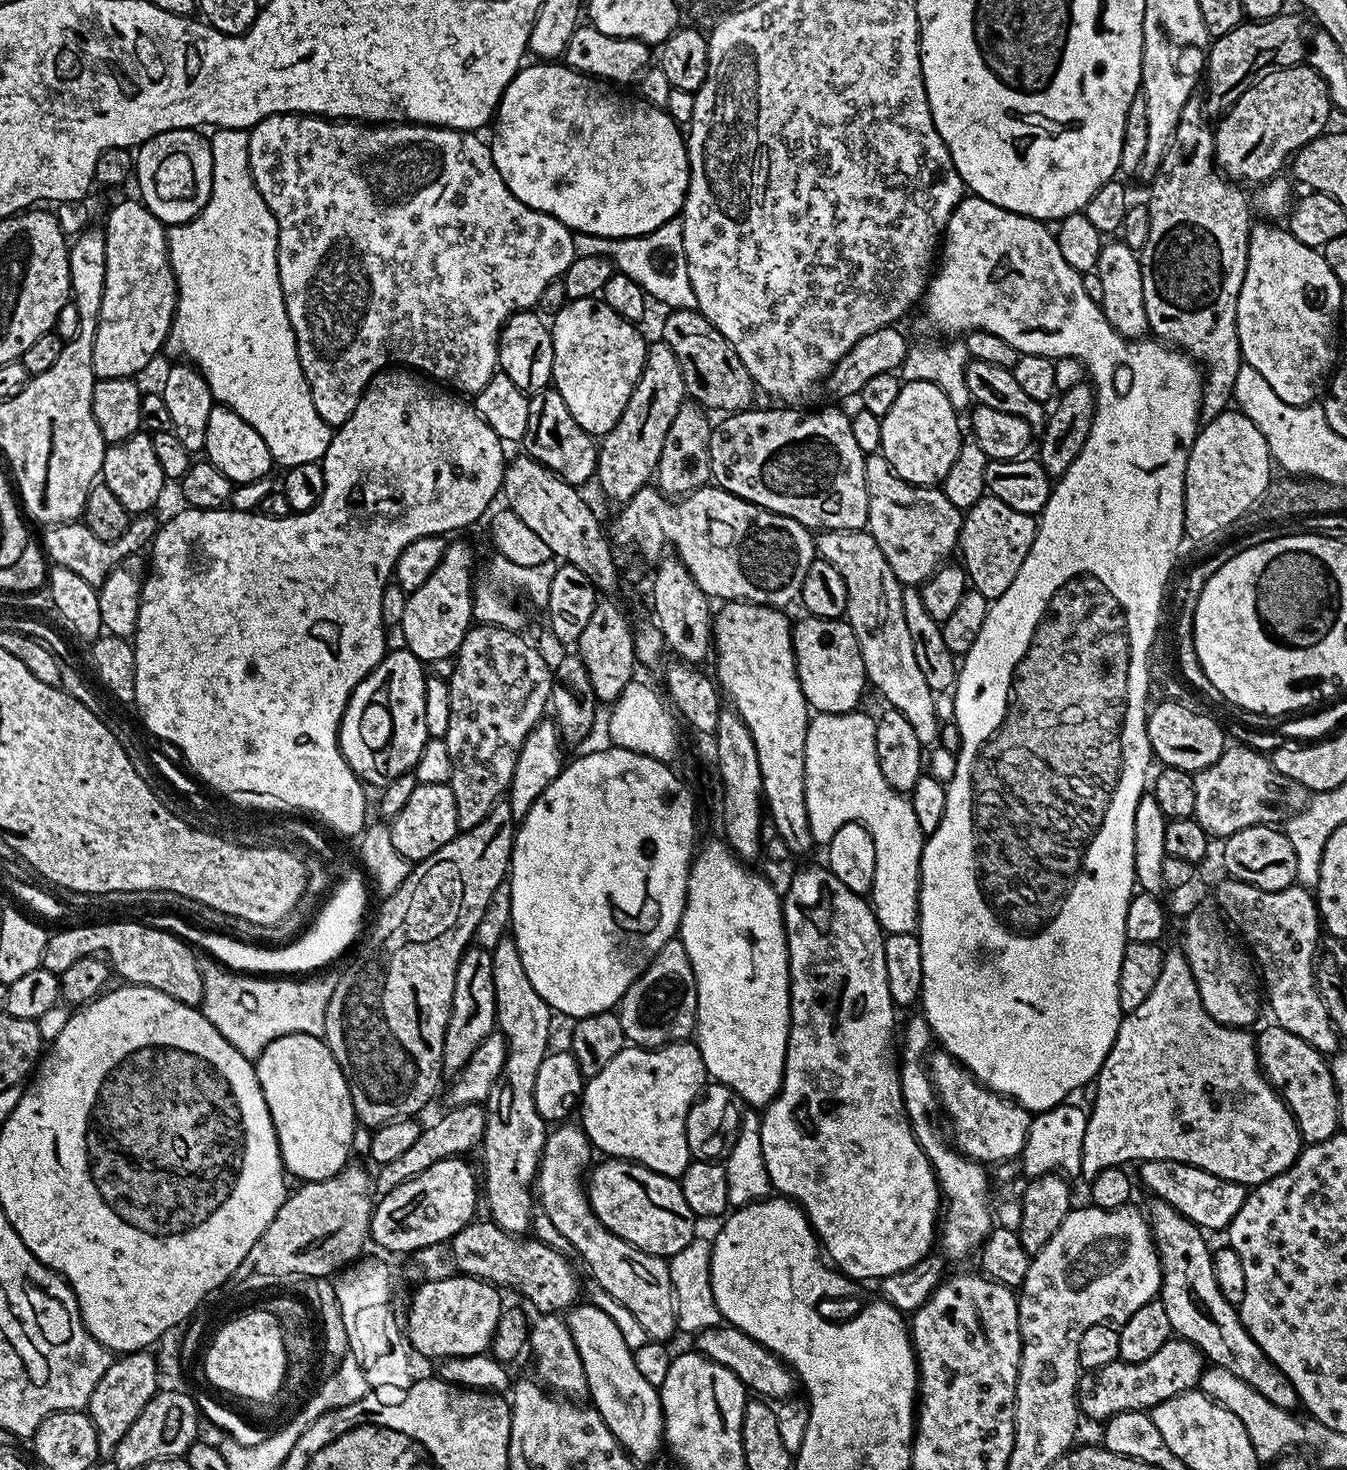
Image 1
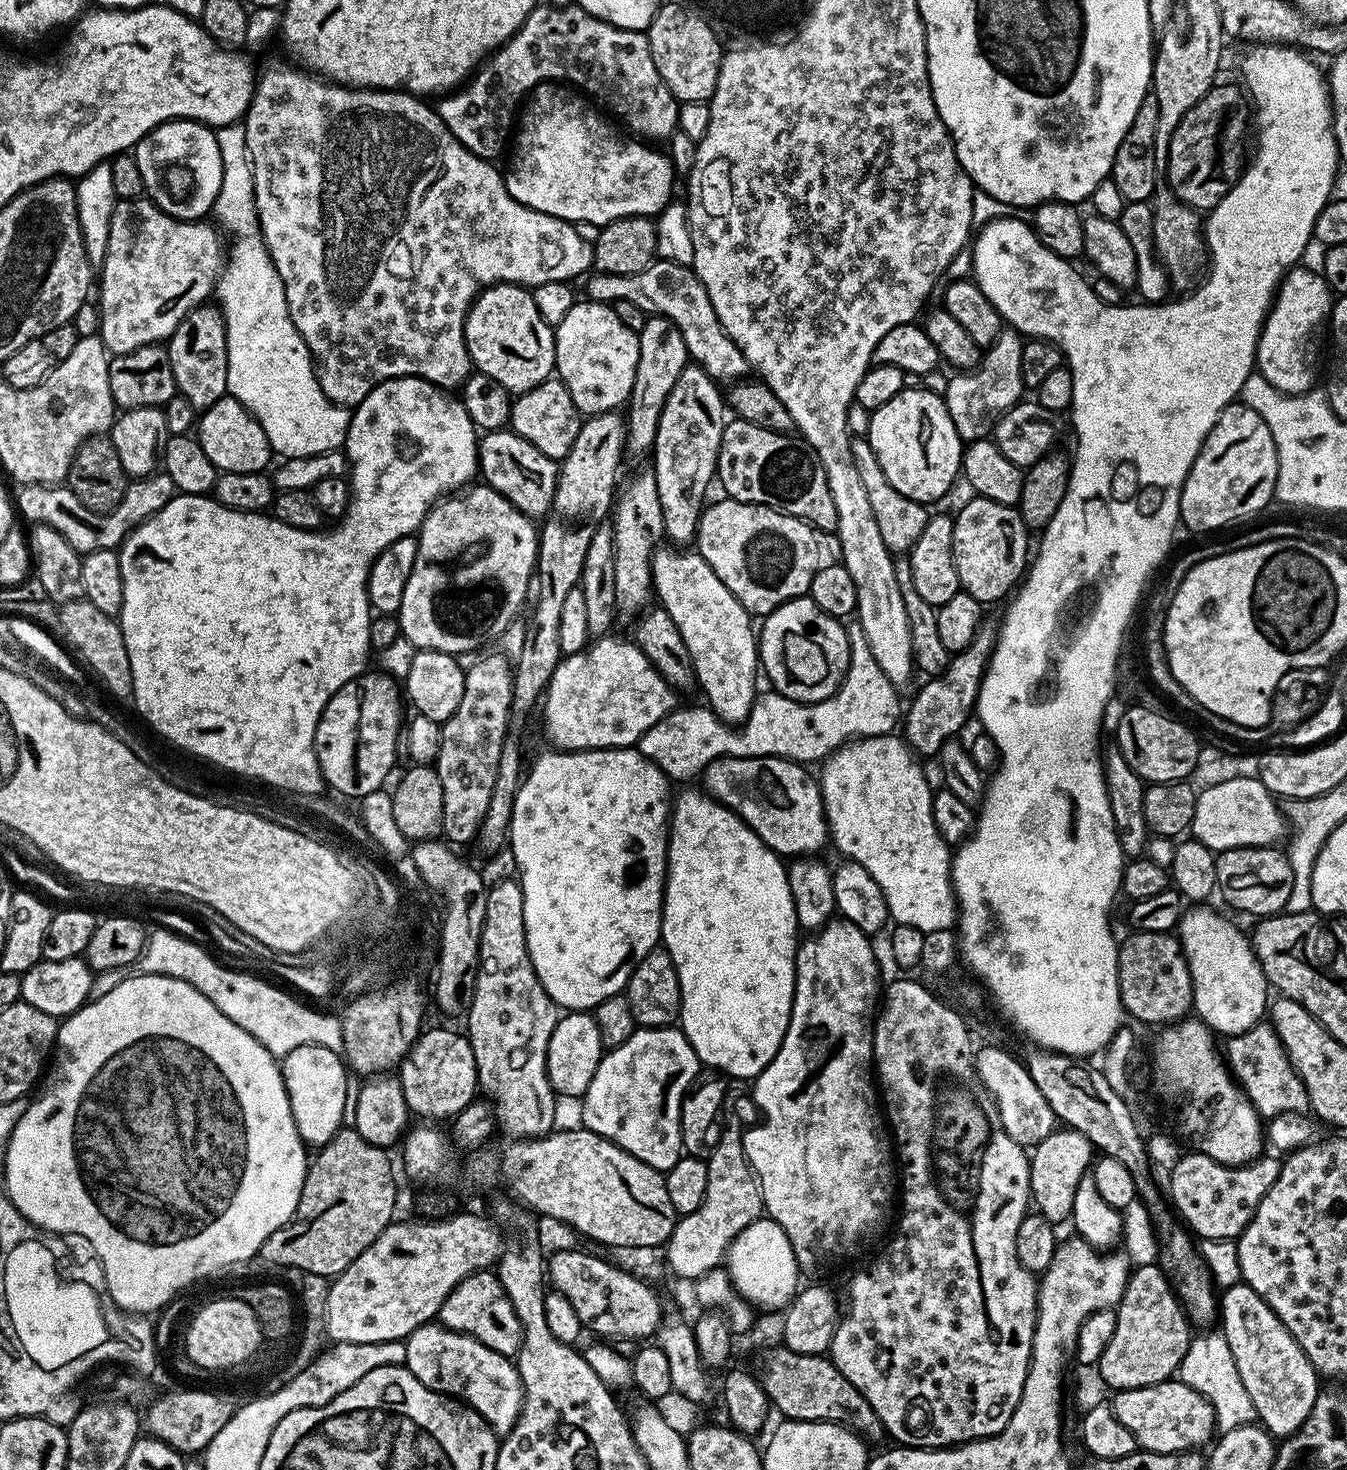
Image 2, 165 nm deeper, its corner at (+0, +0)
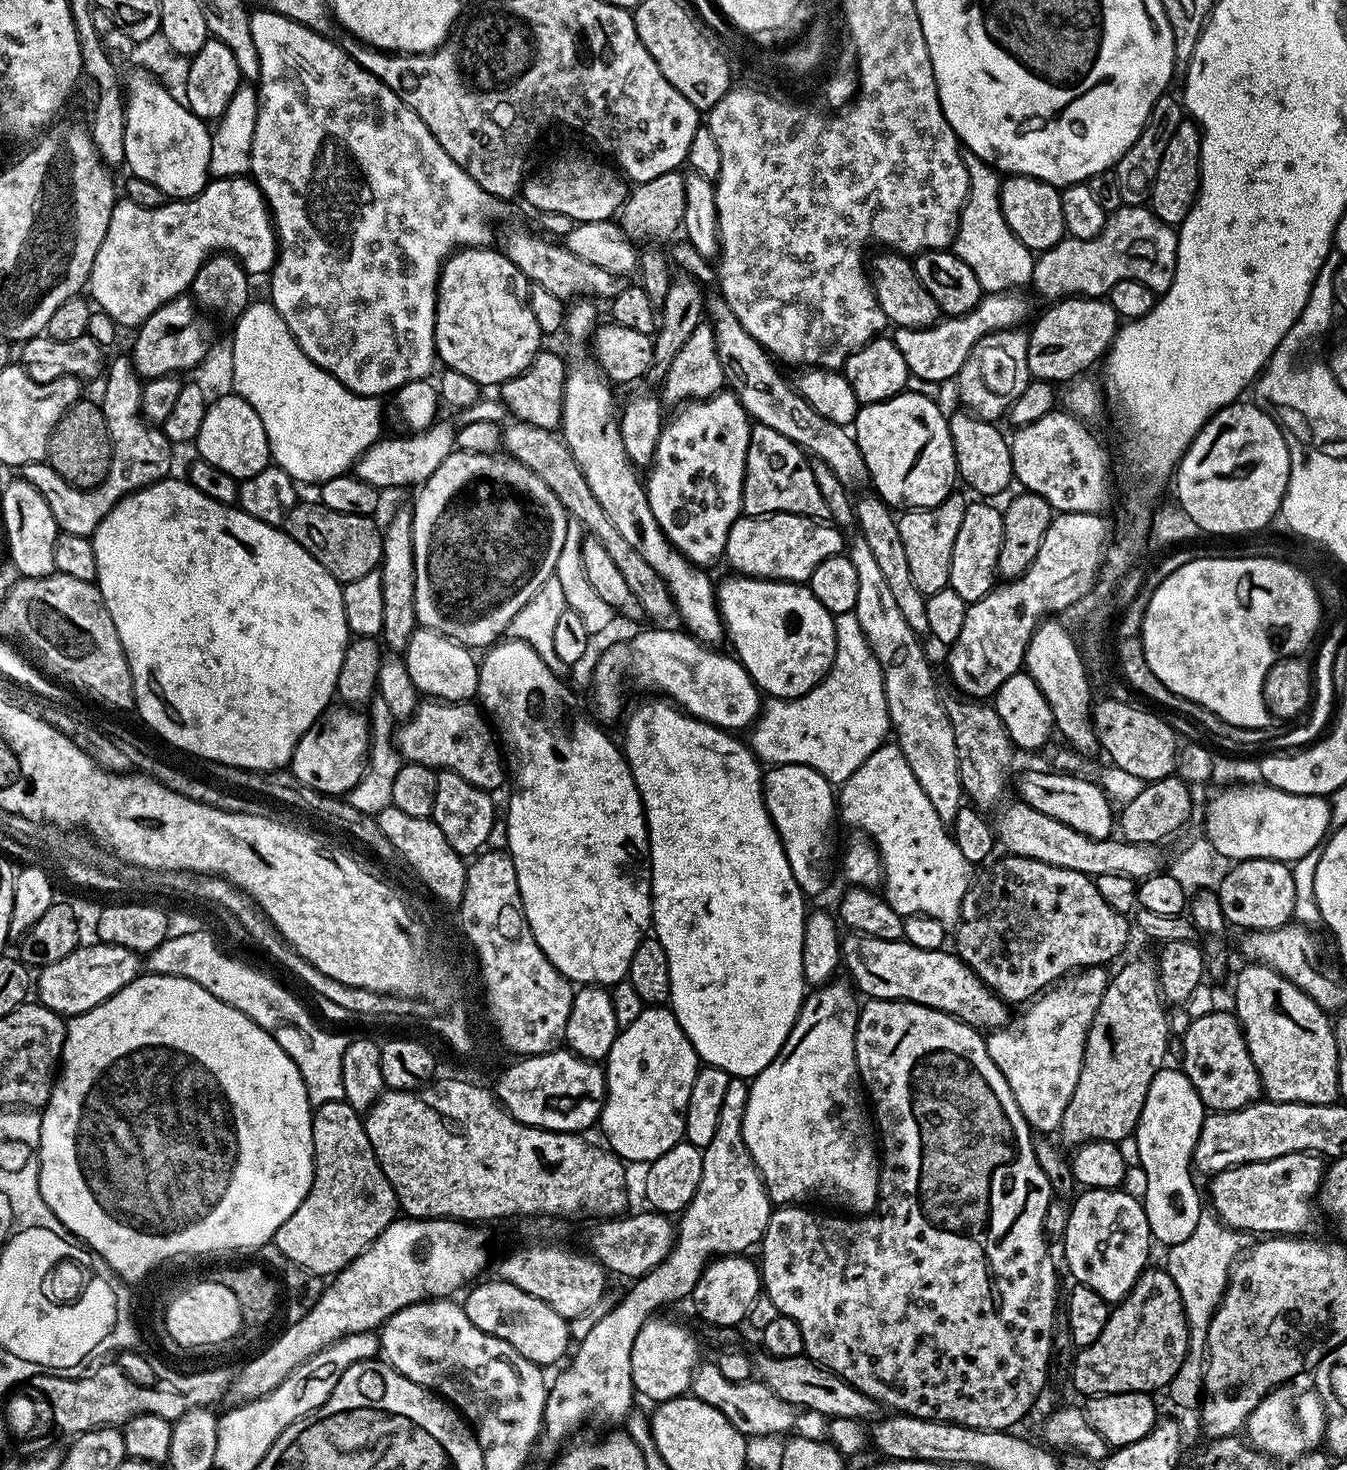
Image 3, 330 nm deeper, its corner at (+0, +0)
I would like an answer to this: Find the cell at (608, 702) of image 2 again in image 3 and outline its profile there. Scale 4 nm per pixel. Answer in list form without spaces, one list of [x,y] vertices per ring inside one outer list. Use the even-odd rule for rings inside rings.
[[[649,628],[649,632],[640,632],[629,640],[610,645],[601,654],[592,672],[592,704],[596,707],[595,715],[601,721],[612,720],[620,711],[625,711],[624,679],[637,676],[646,687],[656,691],[653,693],[671,700],[689,716],[713,724],[715,728],[751,729],[761,712],[762,693],[735,655],[727,651],[716,652],[720,650],[701,644],[684,630]]]

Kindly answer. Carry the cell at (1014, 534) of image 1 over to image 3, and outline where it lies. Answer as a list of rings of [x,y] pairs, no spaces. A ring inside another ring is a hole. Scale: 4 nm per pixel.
[[[992,502],[969,503],[966,510],[966,518],[962,518],[962,526],[958,526],[958,538],[954,538],[954,554],[950,558],[950,578],[948,587],[953,588],[966,601],[982,598],[991,590],[998,580],[996,567],[1002,550],[1002,522],[1004,517],[999,507],[995,508]]]

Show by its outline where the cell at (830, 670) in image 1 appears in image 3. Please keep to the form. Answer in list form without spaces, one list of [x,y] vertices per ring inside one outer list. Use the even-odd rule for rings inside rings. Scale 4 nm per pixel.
[[[739,574],[729,575],[729,580],[719,581],[716,589],[716,606],[720,610],[720,618],[724,621],[724,630],[727,639],[732,639],[731,651],[737,660],[740,661],[750,675],[756,687],[761,693],[767,694],[769,697],[793,698],[806,695],[812,687],[814,687],[827,673],[831,670],[831,664],[835,658],[835,622],[833,613],[826,610],[826,606],[822,606],[822,602],[818,602],[818,598],[814,598],[811,587],[804,584],[794,584],[786,580],[755,580],[752,576],[741,576]]]

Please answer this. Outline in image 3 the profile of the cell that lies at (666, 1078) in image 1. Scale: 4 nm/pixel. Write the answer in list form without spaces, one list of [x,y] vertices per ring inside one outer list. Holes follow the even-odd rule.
[[[646,1006],[635,1022],[617,1032],[614,1046],[606,1057],[608,1093],[598,1128],[608,1139],[607,1147],[621,1161],[651,1162],[681,1143],[684,1111],[697,1071],[694,1046],[671,1007]]]

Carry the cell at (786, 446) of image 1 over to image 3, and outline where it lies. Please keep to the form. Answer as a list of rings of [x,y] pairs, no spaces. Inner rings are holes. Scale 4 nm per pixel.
[[[753,423],[750,446],[746,450],[743,515],[763,516],[774,512],[789,512],[813,518],[827,517],[826,503],[822,500],[808,461],[804,449],[790,438],[778,434],[778,430],[770,430],[770,426]]]

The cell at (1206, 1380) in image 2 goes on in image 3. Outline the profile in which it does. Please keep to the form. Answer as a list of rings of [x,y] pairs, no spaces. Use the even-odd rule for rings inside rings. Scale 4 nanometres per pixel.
[[[1204,1210],[1198,1219],[1194,1234],[1190,1235],[1186,1242],[1178,1242],[1177,1245],[1167,1249],[1166,1267],[1170,1278],[1174,1278],[1174,1286],[1184,1290],[1182,1291],[1182,1306],[1186,1310],[1186,1322],[1188,1323],[1188,1356],[1166,1389],[1167,1395],[1172,1395],[1173,1402],[1180,1408],[1193,1407],[1192,1409],[1195,1409],[1201,1403],[1204,1392],[1208,1327],[1212,1321],[1212,1315],[1216,1312],[1216,1307],[1220,1304],[1221,1294],[1228,1288],[1228,1281],[1236,1261],[1252,1247],[1253,1243],[1253,1237],[1249,1233],[1240,1232],[1236,1228],[1227,1228],[1215,1212]],[[1208,1268],[1216,1268],[1217,1292],[1190,1292],[1188,1288],[1196,1288],[1199,1284],[1207,1282]]]

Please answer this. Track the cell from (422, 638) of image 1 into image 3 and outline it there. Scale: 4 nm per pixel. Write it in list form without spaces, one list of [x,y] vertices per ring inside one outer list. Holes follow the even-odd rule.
[[[455,450],[419,485],[416,493],[416,504],[411,505],[411,510],[417,625],[449,636],[465,648],[487,649],[507,633],[511,620],[543,583],[556,575],[568,512],[534,470],[507,454]]]

